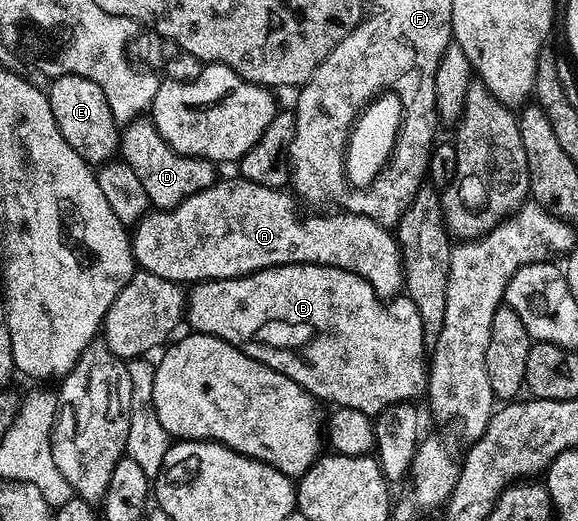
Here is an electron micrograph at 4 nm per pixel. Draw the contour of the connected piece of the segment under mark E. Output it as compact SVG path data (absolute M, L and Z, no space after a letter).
M57 76L50 84L47 101L53 110L53 118L57 118L57 126L65 142L69 142L69 146L73 146L73 150L77 150L77 154L81 154L81 158L85 158L87 164L106 164L119 151L121 128L113 118L113 110L101 86L97 86L97 82L89 78L80 76Z

